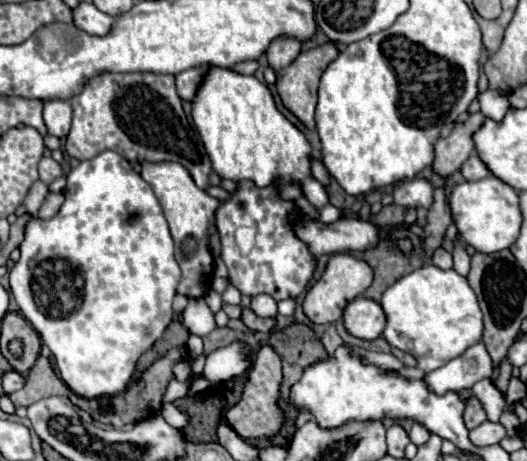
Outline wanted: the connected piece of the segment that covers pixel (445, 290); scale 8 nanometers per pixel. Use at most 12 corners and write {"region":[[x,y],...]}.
{"region":[[425,264],[379,304],[387,344],[413,378],[481,340],[477,296]]}

